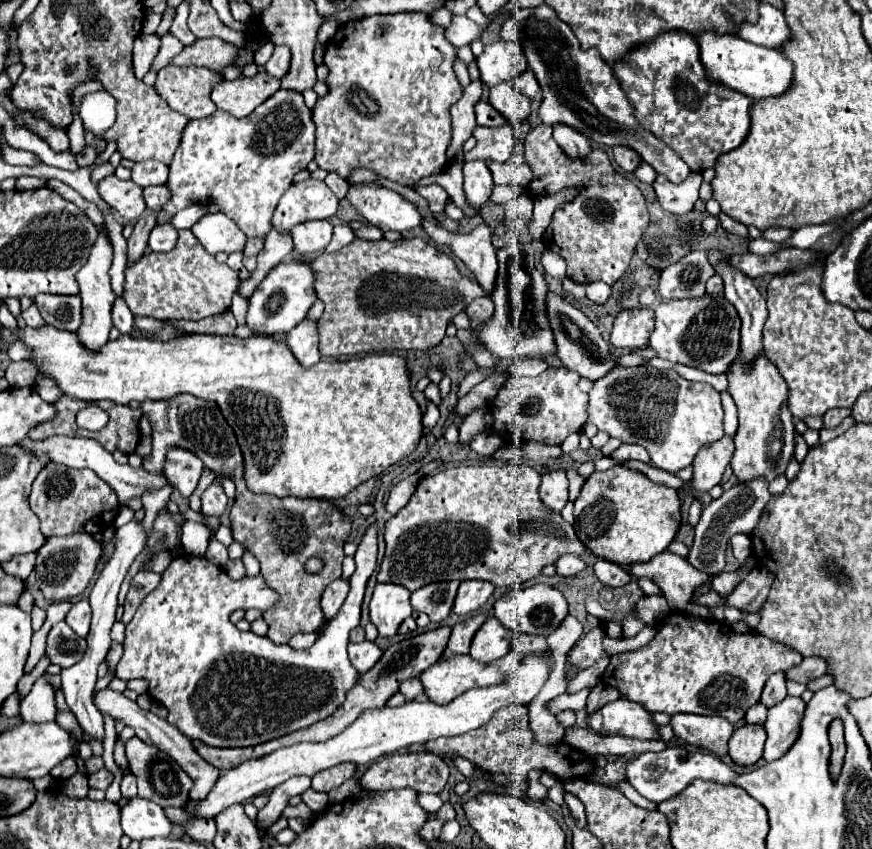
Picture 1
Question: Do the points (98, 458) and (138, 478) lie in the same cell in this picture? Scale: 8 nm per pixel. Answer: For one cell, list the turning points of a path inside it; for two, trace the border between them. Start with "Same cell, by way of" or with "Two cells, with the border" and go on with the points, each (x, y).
Same cell, by way of (118, 474)

